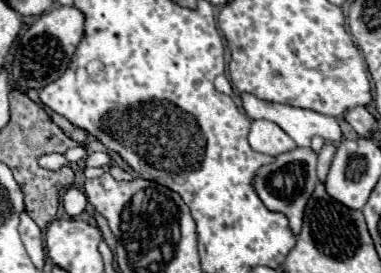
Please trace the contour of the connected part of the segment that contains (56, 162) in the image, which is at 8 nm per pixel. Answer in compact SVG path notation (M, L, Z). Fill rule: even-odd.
M49 154L39 160L39 164L47 170L59 170L61 166L71 166L71 162L63 154Z

